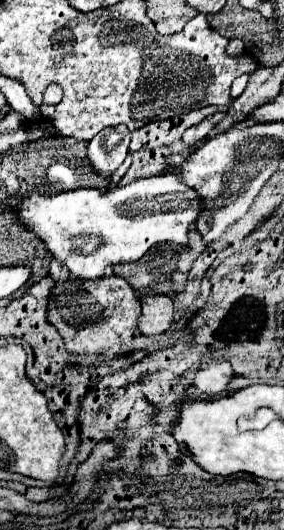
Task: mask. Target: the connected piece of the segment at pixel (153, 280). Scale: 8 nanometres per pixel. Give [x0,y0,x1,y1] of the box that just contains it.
[114,227,206,295]

